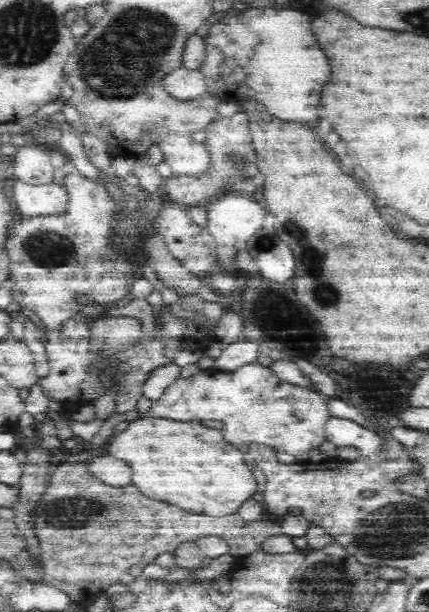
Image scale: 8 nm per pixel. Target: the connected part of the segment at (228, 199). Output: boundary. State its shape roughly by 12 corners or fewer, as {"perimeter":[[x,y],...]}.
{"perimeter":[[226,195],[207,207],[208,231],[218,244],[218,267],[264,225],[262,205]]}

